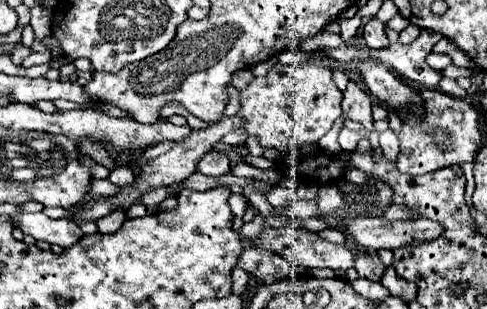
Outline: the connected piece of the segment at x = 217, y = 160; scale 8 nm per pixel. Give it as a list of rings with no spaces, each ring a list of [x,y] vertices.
[[[209,150],[197,164],[197,170],[205,176],[223,176],[229,172],[229,156],[225,152]]]

